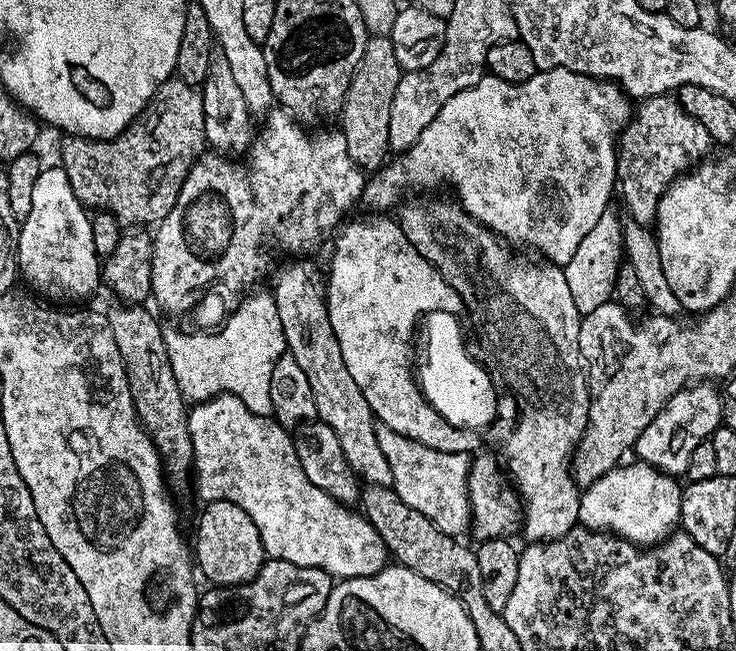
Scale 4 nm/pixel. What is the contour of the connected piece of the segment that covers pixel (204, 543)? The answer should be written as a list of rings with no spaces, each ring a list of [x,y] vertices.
[[[213,500],[203,507],[200,525],[196,528],[196,548],[194,544],[194,564],[199,575],[212,580],[208,582],[216,586],[247,584],[257,576],[266,559],[258,526],[250,522],[250,514],[242,506],[229,500]]]

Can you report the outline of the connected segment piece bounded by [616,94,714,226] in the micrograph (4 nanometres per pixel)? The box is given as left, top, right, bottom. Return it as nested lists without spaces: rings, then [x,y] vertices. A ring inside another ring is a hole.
[[[671,95],[650,96],[643,101],[644,104],[640,109],[635,109],[634,115],[629,119],[628,123],[623,125],[621,134],[618,136],[618,147],[616,150],[616,179],[618,181],[618,192],[624,195],[624,204],[628,207],[627,215],[635,219],[638,223],[645,226],[651,225],[656,218],[656,208],[660,204],[660,197],[664,195],[666,186],[670,185],[673,180],[685,175],[697,162],[703,161],[711,148],[714,148],[714,141],[710,138],[710,134],[706,134],[706,126],[702,126],[702,122],[698,122],[694,118],[690,118],[690,114],[686,114],[686,110],[681,106],[679,99],[673,98]]]

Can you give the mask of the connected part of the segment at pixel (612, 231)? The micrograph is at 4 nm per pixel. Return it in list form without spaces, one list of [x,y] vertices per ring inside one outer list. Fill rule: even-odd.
[[[610,208],[603,212],[593,230],[582,238],[582,243],[570,258],[570,262],[563,265],[566,283],[580,315],[598,310],[598,307],[613,299],[614,282],[617,280],[617,272],[623,263],[625,253],[623,221],[614,212]]]

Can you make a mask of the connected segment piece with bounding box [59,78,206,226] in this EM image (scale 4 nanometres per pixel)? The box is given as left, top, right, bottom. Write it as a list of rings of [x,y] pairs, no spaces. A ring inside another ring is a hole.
[[[169,78],[152,96],[152,101],[141,110],[126,131],[119,132],[113,140],[86,140],[83,136],[65,135],[60,148],[60,160],[69,178],[74,194],[85,209],[108,212],[121,226],[159,225],[174,210],[174,202],[182,190],[182,182],[193,164],[206,148],[204,131],[204,98],[199,87],[175,78]]]

